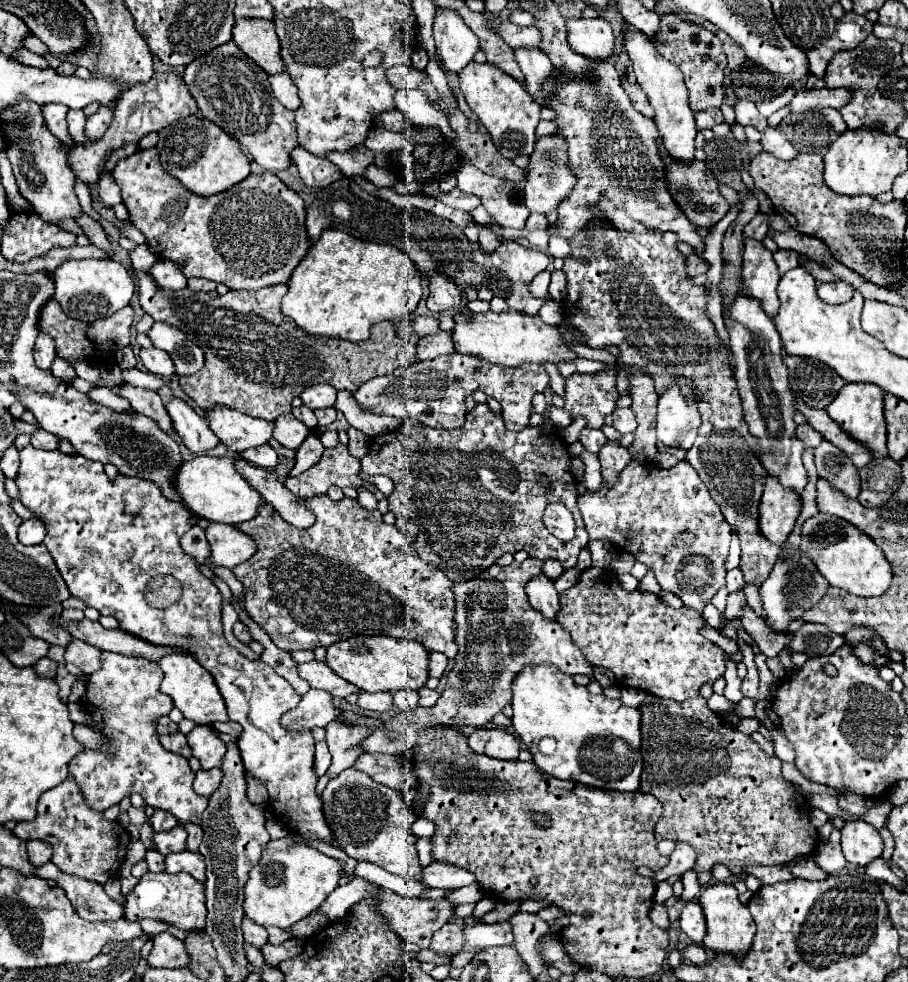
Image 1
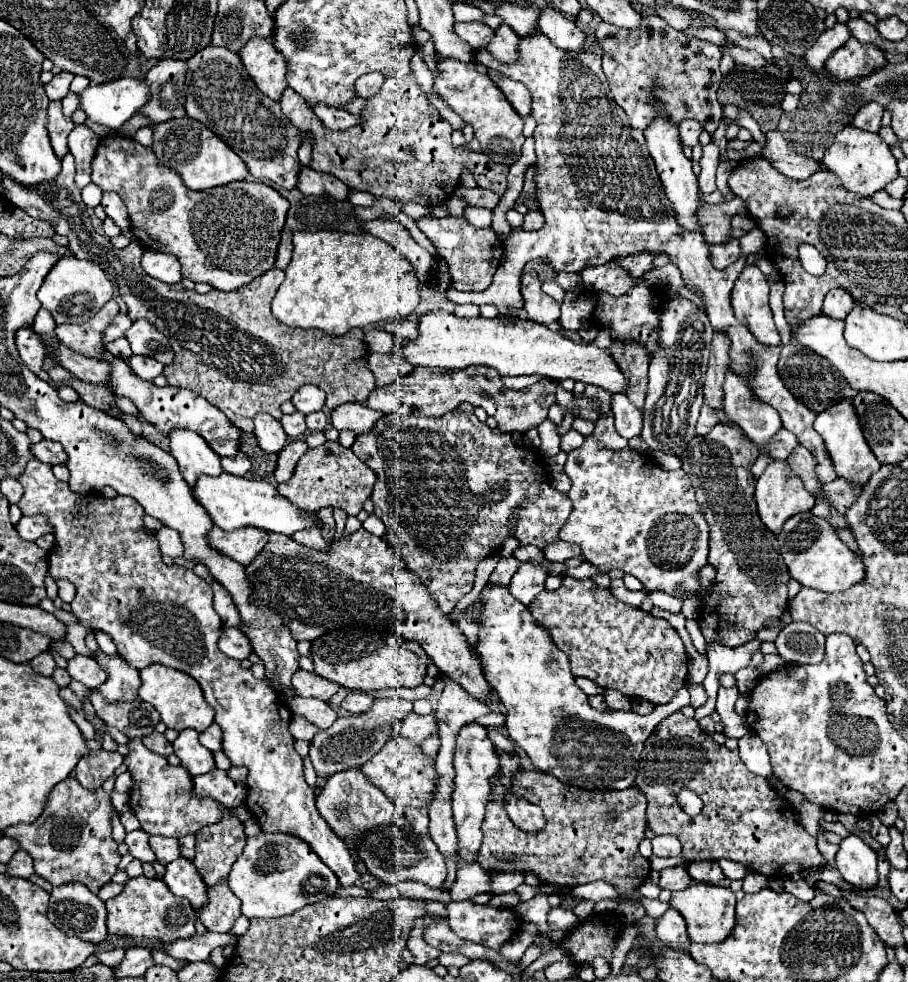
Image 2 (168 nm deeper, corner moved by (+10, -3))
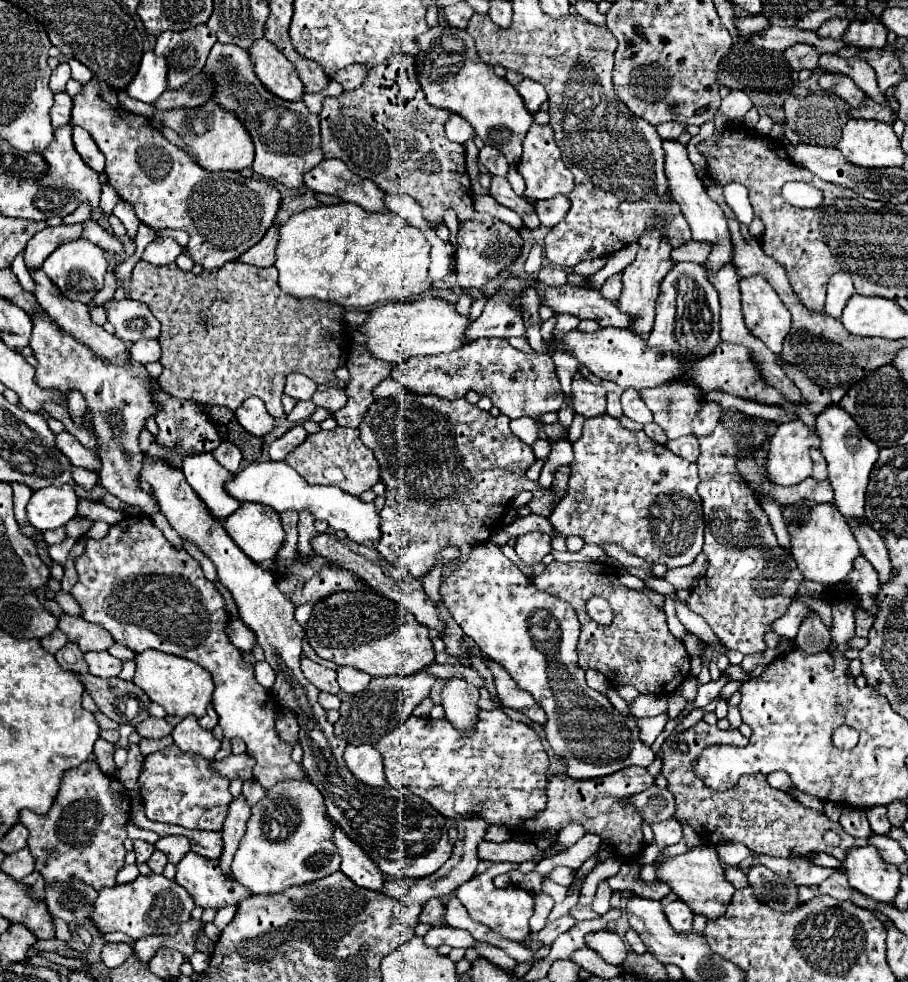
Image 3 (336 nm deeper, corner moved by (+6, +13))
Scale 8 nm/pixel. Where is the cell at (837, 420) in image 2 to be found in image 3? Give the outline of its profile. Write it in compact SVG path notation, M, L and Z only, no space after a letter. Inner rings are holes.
M836 404L828 406L822 414L818 414L816 428L818 428L818 436L822 440L820 452L828 462L828 482L834 490L832 504L844 516L846 524L850 524L850 520L866 520L864 494L866 494L870 470L872 470L874 462L878 460L878 446L872 440L868 440L862 434L862 430L856 426L852 416L846 414Z

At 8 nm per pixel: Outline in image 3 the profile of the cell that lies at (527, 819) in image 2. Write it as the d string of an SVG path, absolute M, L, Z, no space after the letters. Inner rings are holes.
M500 708L496 710L480 710L478 712L478 720L476 720L476 726L470 730L470 732L460 732L458 728L454 728L446 718L442 720L432 720L432 718L416 718L416 716L410 716L406 722L402 722L398 728L394 728L390 734L386 734L382 740L378 740L376 744L376 750L384 756L384 776L386 776L386 782L390 786L394 786L396 790L400 788L406 788L410 790L412 794L420 796L422 800L426 800L428 804L432 804L442 816L458 822L466 816L482 816L482 820L486 820L490 826L492 824L498 824L498 826L506 826L506 828L516 828L518 824L538 816L538 812L542 812L542 808L546 808L546 784L548 784L548 776L546 776L546 770L548 770L548 754L544 750L544 744L538 736L536 730L532 730L530 726L522 724L522 722L516 722L512 720L510 716L506 716Z

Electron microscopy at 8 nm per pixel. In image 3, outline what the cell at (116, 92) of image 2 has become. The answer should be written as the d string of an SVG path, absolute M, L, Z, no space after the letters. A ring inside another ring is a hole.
M152 50L144 54L138 74L134 76L132 84L128 86L126 94L130 98L142 100L146 104L154 104L158 96L166 90L166 76L168 76L168 64L164 56L156 56Z

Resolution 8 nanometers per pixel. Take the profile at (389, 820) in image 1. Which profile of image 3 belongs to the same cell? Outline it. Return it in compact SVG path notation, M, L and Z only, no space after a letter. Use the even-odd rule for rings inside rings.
M348 746L344 752L344 760L350 772L368 786L384 786L384 770L382 770L382 754L374 746Z

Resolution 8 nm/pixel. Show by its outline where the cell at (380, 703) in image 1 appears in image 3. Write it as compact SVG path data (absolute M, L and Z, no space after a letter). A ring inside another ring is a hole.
M336 666L336 674L338 674L336 680L338 680L342 692L346 692L346 694L358 694L370 682L370 676L366 672L360 672L352 666Z

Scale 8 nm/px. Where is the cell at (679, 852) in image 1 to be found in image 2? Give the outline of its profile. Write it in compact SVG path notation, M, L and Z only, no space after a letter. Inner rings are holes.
M656 836L652 840L652 848L654 848L654 854L656 856L664 856L664 858L678 856L680 850L682 850L680 842L674 836Z

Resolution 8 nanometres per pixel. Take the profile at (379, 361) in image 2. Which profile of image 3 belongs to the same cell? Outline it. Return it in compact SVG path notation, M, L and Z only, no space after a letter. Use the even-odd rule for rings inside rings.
M352 346L346 366L350 370L350 384L346 388L348 402L344 408L334 412L334 418L340 426L358 428L368 406L374 402L372 390L390 376L392 364L372 358L364 346Z

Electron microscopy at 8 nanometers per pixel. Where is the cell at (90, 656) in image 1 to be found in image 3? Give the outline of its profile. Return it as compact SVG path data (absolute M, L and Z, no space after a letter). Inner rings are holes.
M86 652L84 660L88 664L90 674L100 678L112 678L118 676L122 670L122 662L112 658L108 652Z

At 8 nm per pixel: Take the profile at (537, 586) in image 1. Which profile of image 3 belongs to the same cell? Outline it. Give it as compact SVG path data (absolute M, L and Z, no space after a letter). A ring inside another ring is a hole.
M530 532L524 536L516 538L516 554L520 556L520 560L524 560L526 564L538 564L542 562L542 558L546 554L550 554L552 546L550 546L550 536L542 534L542 532Z

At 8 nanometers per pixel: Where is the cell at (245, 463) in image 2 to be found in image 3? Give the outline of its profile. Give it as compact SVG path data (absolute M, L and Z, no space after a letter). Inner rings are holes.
M222 442L216 450L214 450L214 460L218 460L218 464L222 464L228 472L236 474L240 470L240 462L242 462L242 452L230 444L230 442Z

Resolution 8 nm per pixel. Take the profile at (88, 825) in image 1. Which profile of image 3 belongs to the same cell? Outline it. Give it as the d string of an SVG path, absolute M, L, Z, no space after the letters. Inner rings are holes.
M88 760L86 764L80 764L78 768L72 768L64 774L60 792L50 808L48 814L34 814L30 810L22 810L20 822L30 830L28 838L28 850L34 858L36 872L42 874L46 884L56 884L56 882L68 882L68 880L80 880L96 890L108 886L116 886L116 874L120 868L124 868L124 840L128 838L126 834L126 824L130 820L130 798L122 782L114 776L106 776L94 760Z

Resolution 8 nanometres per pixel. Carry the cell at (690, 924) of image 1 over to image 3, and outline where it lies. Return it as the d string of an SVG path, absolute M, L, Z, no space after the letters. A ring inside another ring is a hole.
M682 900L670 902L664 906L664 914L668 918L668 922L672 924L674 930L678 932L692 932L692 918L694 914L690 912L690 908L686 908L686 904Z

